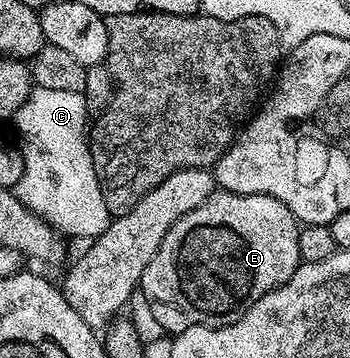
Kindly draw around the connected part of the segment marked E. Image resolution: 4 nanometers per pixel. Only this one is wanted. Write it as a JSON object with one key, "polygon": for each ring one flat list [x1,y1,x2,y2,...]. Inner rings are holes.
{"polygon":[[215,190,207,200,181,216,168,230,160,248,141,274,138,287,145,298,148,299,149,307,153,310,153,315,157,318,157,322,163,327,164,333,178,334,189,330,193,326,218,328,221,324,232,324,242,318,245,310,249,310,249,306,253,306,253,302,257,302,265,294,269,294,273,289,279,288,285,282,289,282,289,278,299,269,301,261,299,259,297,238,299,237,300,227,300,221,296,220,295,215,289,210,289,206,285,206,277,198,272,196,246,196,236,192]]}

